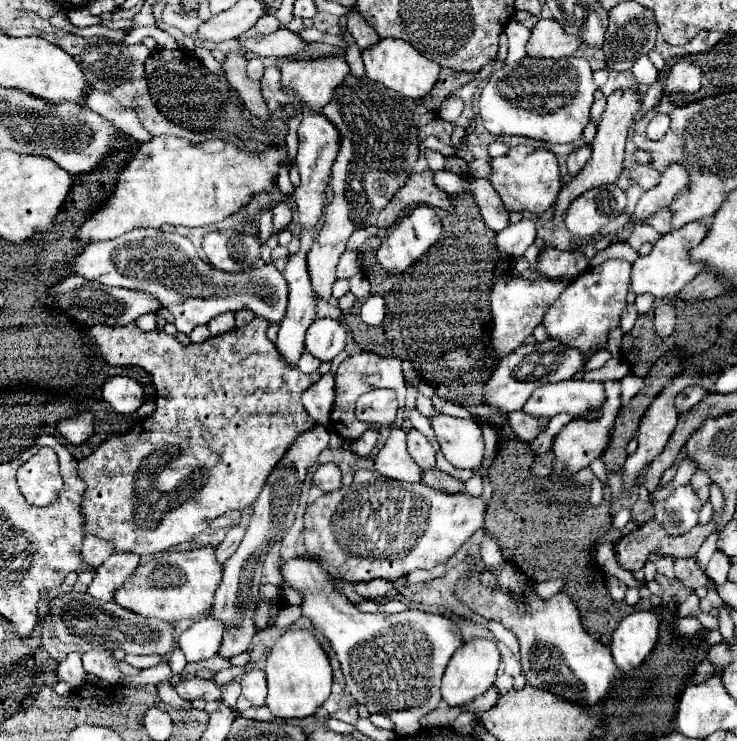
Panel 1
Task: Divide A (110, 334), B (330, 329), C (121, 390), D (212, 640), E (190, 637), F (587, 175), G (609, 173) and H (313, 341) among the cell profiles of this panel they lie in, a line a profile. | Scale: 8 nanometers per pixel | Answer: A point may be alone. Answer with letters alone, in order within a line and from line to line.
A
B H
C
D E
F G

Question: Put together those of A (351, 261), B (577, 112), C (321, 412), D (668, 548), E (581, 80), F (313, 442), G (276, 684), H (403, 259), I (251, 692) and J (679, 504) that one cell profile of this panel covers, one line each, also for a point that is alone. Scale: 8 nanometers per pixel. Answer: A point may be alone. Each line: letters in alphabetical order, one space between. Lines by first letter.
A
B E
C
D
F
G
H
I
J

